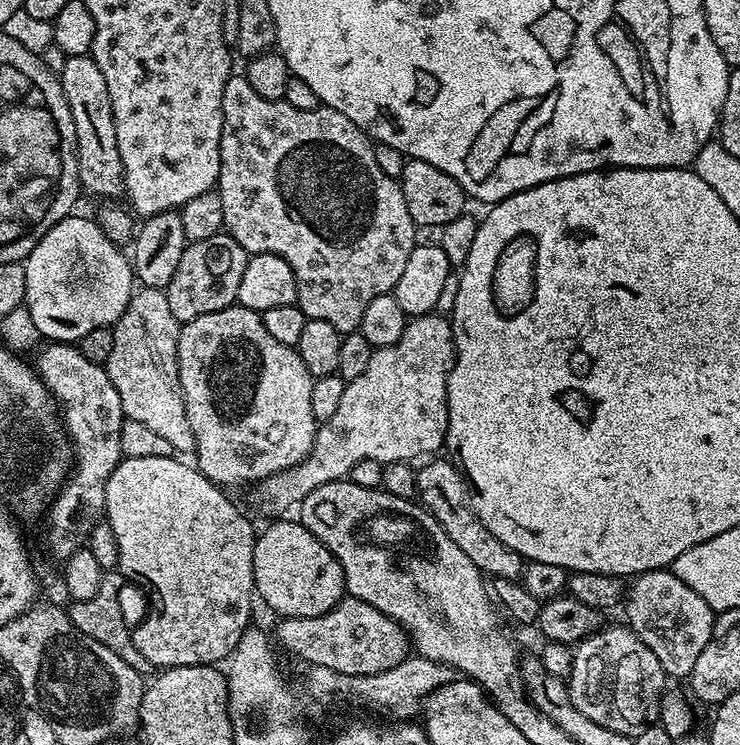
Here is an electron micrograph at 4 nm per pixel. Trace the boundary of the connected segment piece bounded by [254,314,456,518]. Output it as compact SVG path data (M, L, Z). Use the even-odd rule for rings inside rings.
M429 314L409 319L402 330L402 338L394 346L375 349L366 371L360 377L345 383L338 410L326 418L316 429L314 446L301 464L287 468L255 485L256 504L268 518L280 518L287 508L295 509L300 501L318 486L326 482L343 480L351 468L363 460L379 464L415 461L415 456L427 457L445 447L444 439L448 429L448 372L456 363L456 345L452 343L452 322L447 315Z

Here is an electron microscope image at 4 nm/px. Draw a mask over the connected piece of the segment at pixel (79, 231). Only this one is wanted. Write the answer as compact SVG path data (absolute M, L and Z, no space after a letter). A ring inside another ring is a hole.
M73 214L59 220L30 250L28 259L23 261L26 270L26 294L24 304L34 318L41 337L48 342L78 342L90 330L111 328L122 318L134 291L132 261L121 245L110 242L106 234L96 225L95 219Z

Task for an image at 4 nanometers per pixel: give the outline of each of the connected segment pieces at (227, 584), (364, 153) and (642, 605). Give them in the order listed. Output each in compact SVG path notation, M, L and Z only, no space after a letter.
M170 455L166 458L123 457L118 467L112 471L110 478L106 482L106 498L104 499L104 516L106 517L106 523L110 526L110 529L114 530L114 542L118 542L118 571L125 581L133 580L133 582L140 588L148 587L148 617L146 617L137 628L135 625L135 627L131 629L131 634L134 646L138 646L138 654L142 654L142 658L146 658L146 662L150 662L153 669L156 670L177 668L178 666L198 666L199 664L216 666L221 662L227 661L228 656L234 650L234 646L238 646L238 638L242 638L242 634L250 627L251 620L248 619L252 616L252 600L254 601L254 589L256 586L256 583L254 582L254 546L256 545L256 538L258 535L257 529L252 529L251 522L248 521L230 501L228 501L229 493L225 491L221 485L213 484L212 481L206 479L206 477L201 474L199 468L193 466L191 463L188 463L189 465L183 464L182 461L176 459L180 458L177 458L175 455Z
M243 74L228 77L226 90L222 90L222 138L220 139L220 178L218 191L222 198L222 214L224 215L224 232L238 242L250 254L274 254L278 258L286 258L290 262L290 270L294 270L296 279L296 303L300 305L305 316L318 322L330 322L334 330L341 334L355 332L362 322L362 314L366 314L366 306L374 302L374 298L387 296L398 282L406 261L410 258L410 250L418 242L418 225L410 218L410 210L406 210L406 198L402 198L400 181L390 178L390 174L382 174L378 161L374 159L374 144L365 132L346 114L338 114L333 108L318 107L314 110L294 110L284 99L267 100L262 98L250 86Z
M659 568L631 577L622 600L627 627L646 642L646 647L658 658L665 677L687 678L694 670L694 662L702 655L706 642L714 630L717 613L682 578L670 570Z

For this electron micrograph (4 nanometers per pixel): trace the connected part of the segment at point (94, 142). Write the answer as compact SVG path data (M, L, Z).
M91 55L69 56L59 74L60 85L66 94L66 102L70 106L70 114L74 118L76 131L76 157L78 158L78 178L80 187L85 193L100 198L120 198L124 191L124 167L122 158L118 154L118 142L114 130L114 114L110 106L110 90L106 90L106 78L102 70L98 70L98 62L94 62Z

